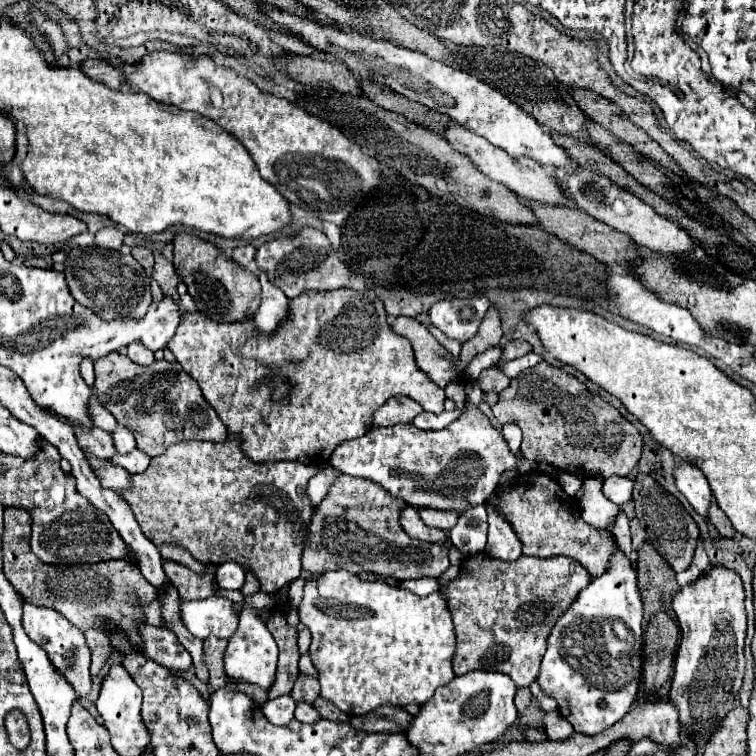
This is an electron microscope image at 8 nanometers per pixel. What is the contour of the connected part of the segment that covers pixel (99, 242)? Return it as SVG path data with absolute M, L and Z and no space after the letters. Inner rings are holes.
M114 226L112 228L102 228L94 236L94 246L106 248L106 250L120 250L122 238L124 238L124 232L122 230L118 230Z

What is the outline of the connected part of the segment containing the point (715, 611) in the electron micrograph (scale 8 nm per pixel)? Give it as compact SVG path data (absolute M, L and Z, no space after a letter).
M712 566L706 576L680 588L672 608L678 616L682 638L674 664L670 702L680 714L680 730L686 736L710 740L724 716L736 706L744 678L744 588L736 572Z

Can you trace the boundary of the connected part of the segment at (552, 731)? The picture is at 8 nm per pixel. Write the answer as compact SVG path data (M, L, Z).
M548 712L548 714L542 716L542 720L544 720L544 728L546 728L546 734L550 736L550 740L564 742L564 740L568 740L574 734L570 722L560 718L558 712Z

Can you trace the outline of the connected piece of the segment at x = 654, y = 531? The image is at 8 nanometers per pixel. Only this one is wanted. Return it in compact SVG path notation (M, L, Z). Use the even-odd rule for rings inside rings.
M638 474L634 480L634 504L636 504L636 518L644 526L648 540L656 548L656 552L674 568L674 572L682 572L690 566L694 548L698 542L698 526L692 516L684 510L684 506L666 492L652 476Z

